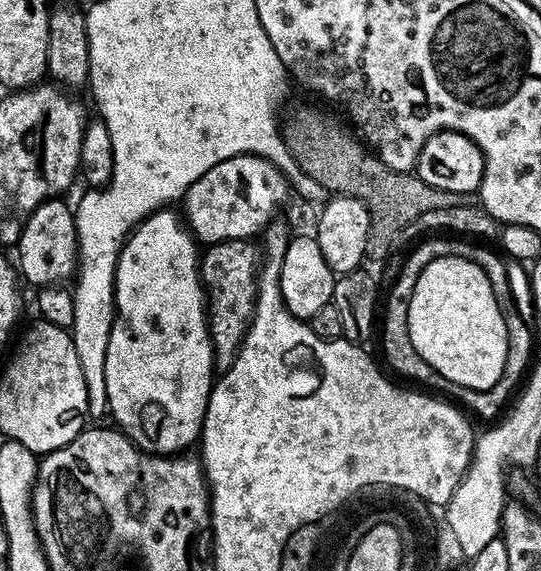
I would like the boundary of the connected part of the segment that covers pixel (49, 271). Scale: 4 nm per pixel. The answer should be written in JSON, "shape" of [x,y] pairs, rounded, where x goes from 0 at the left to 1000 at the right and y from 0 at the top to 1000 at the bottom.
{"shape":[[[102,347],[85,350],[74,361],[67,361],[67,368],[59,368],[59,375],[52,382],[52,389],[44,389],[44,403],[37,410],[30,440],[33,440],[33,455],[30,448],[30,469],[37,478],[39,489],[48,490],[61,501],[107,501],[122,489],[139,482],[144,468],[144,405],[137,394],[137,371],[120,357],[120,349]]]}

